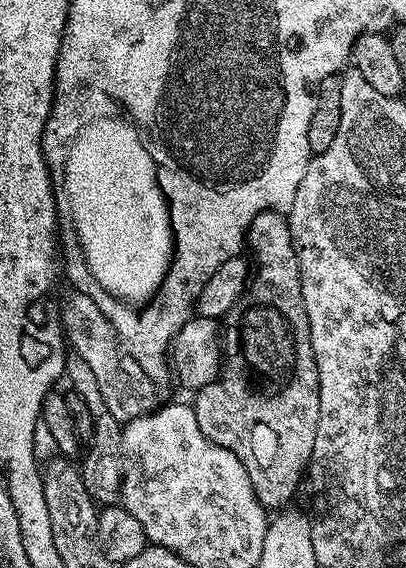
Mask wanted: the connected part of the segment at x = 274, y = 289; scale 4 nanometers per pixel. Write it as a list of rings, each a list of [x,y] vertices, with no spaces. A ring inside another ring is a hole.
[[[265,210],[255,216],[247,231],[247,246],[253,249],[251,262],[256,270],[241,299],[223,319],[221,372],[214,382],[196,391],[194,398],[197,399],[192,399],[191,405],[203,436],[216,446],[227,448],[241,461],[259,504],[266,511],[277,512],[290,505],[288,502],[292,500],[297,485],[300,482],[302,485],[309,469],[311,452],[315,448],[315,428],[321,419],[319,368],[311,346],[311,324],[303,304],[301,269],[291,240],[288,217],[276,210]]]

